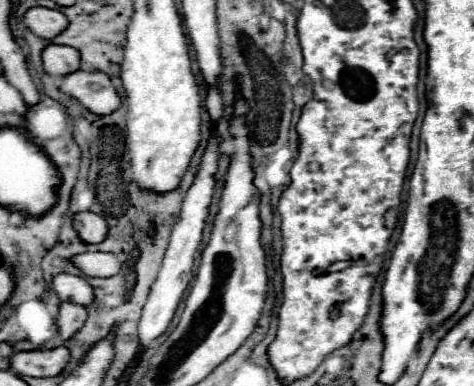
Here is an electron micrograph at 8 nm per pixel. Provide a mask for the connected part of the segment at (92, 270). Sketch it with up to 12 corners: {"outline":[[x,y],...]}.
{"outline":[[80,253],[72,265],[90,277],[122,269],[114,253]]}

